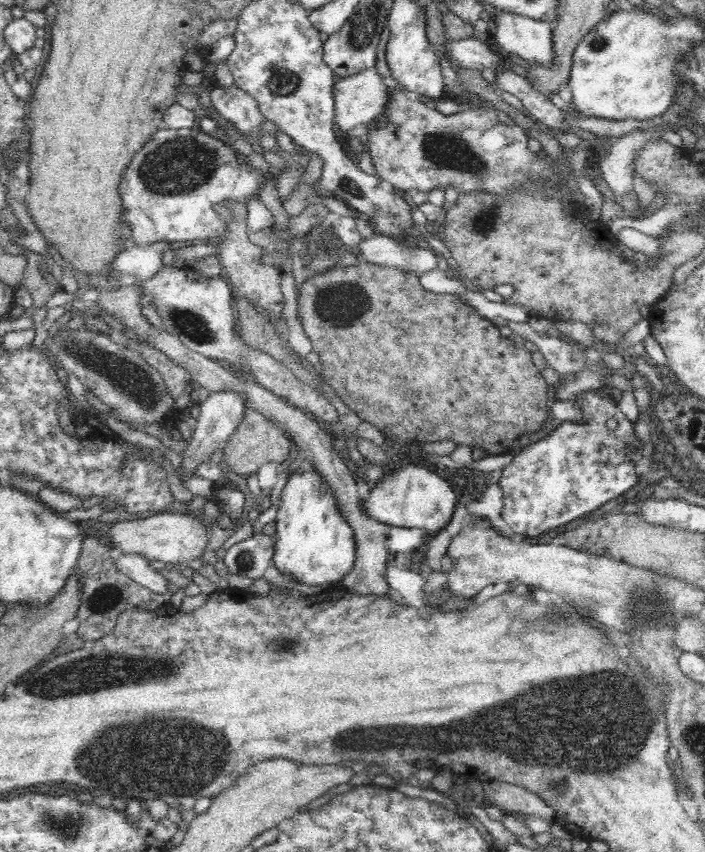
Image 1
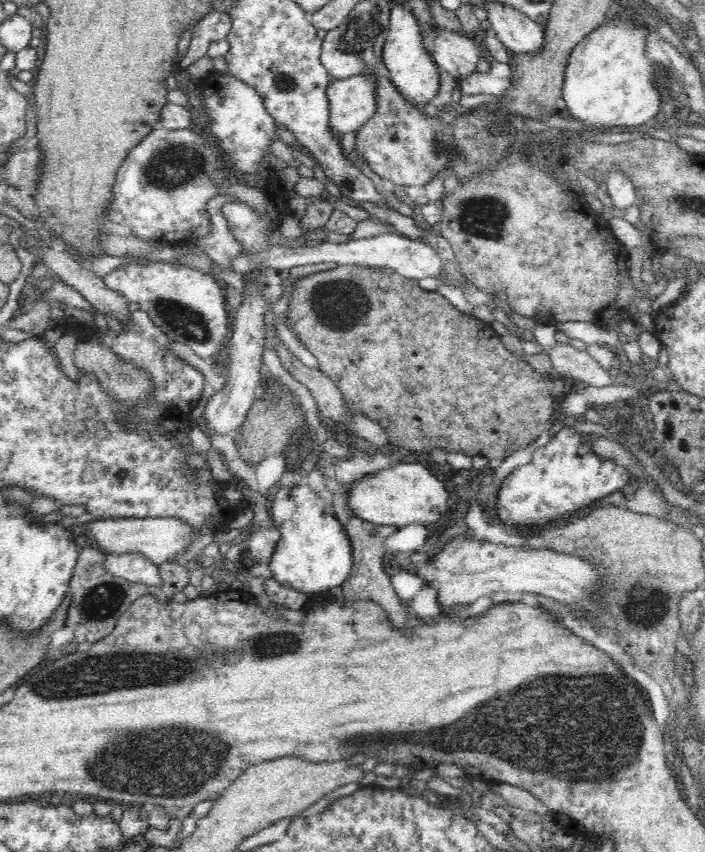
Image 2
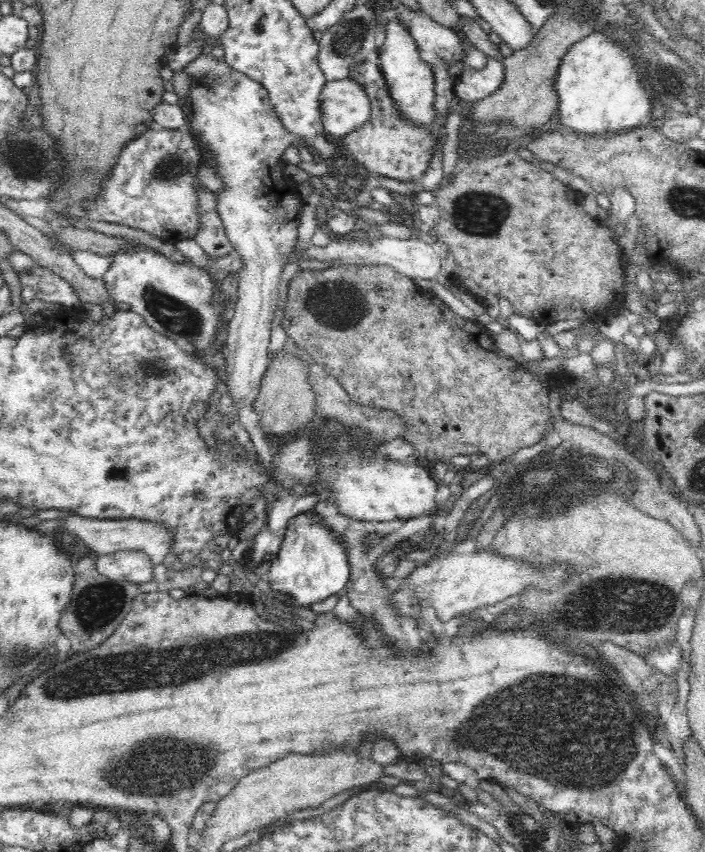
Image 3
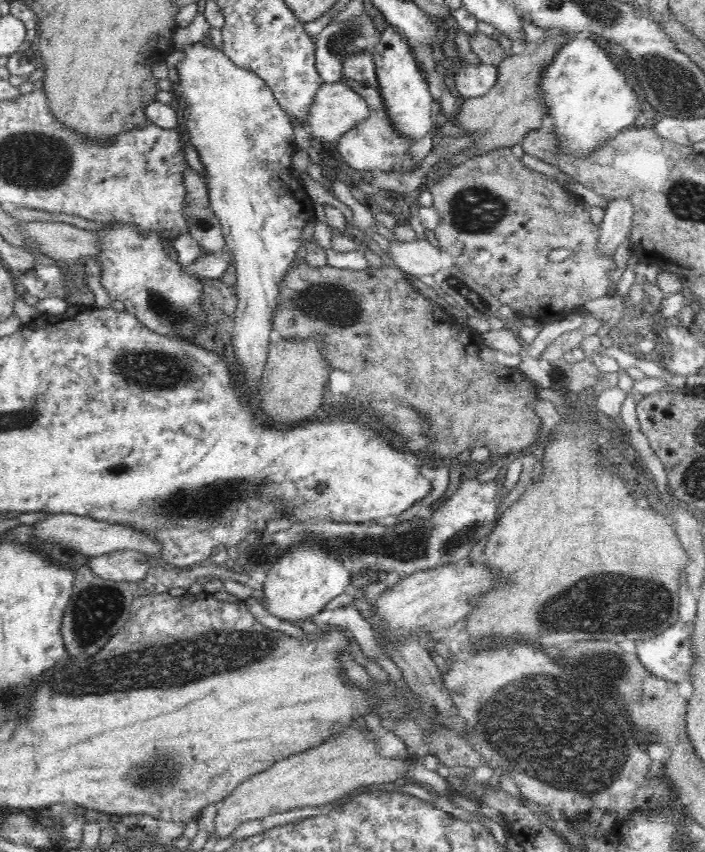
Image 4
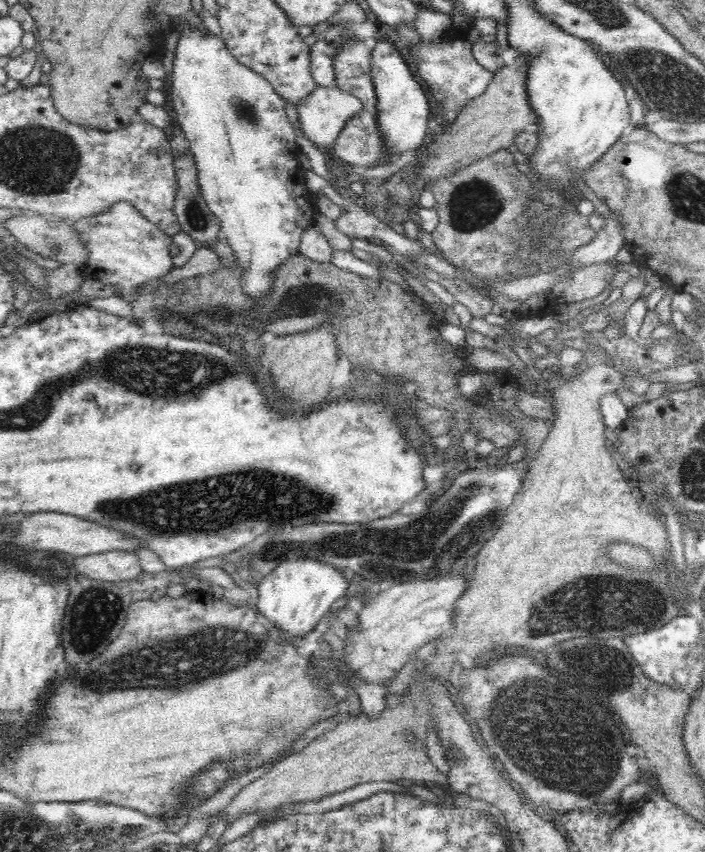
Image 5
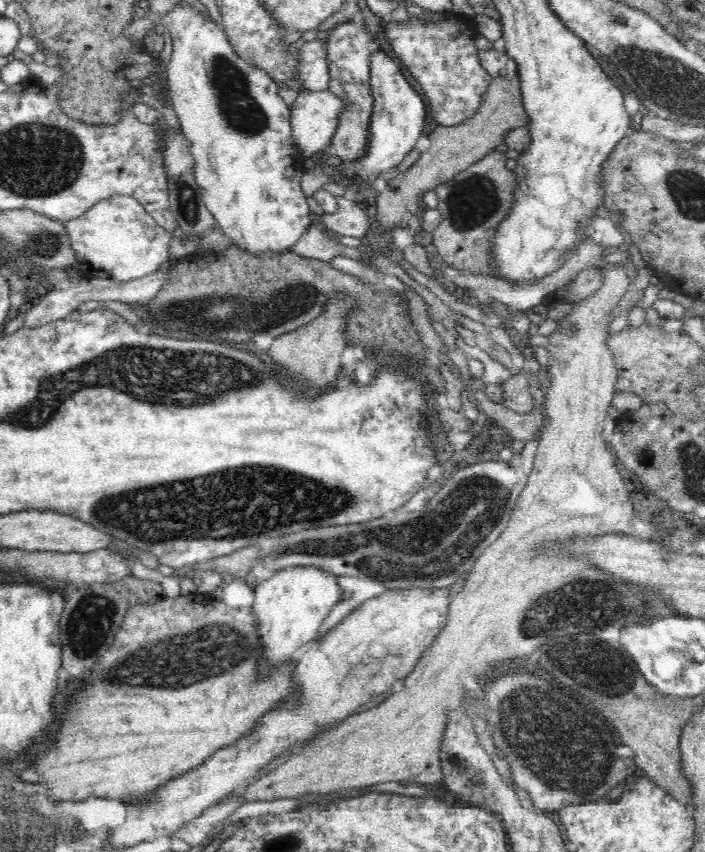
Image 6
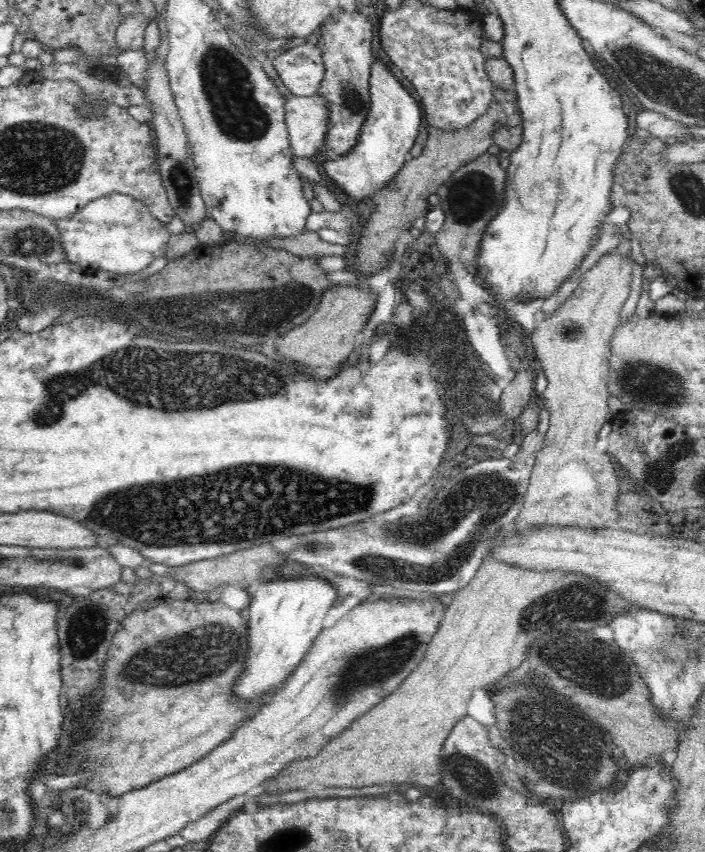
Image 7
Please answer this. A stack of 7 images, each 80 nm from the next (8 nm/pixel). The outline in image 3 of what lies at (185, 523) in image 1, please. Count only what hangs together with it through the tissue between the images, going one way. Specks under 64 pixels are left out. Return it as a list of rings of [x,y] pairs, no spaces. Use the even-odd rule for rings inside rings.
[[[74,513],[61,519],[62,524],[59,530],[68,532],[68,534],[75,537],[77,536],[83,547],[88,552],[96,555],[112,554],[120,550],[138,550],[148,555],[155,565],[162,563],[162,560],[172,550],[172,544],[174,544],[174,539],[172,539],[169,528],[155,522],[136,519],[118,521],[110,519],[100,520],[81,517]]]

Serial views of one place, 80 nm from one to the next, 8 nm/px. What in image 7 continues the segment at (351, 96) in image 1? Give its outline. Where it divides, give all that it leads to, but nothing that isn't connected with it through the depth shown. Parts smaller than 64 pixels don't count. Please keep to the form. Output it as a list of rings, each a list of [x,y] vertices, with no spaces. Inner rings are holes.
[[[290,93],[283,97],[291,151],[296,156],[314,158],[326,147],[327,100],[319,94],[306,97]]]

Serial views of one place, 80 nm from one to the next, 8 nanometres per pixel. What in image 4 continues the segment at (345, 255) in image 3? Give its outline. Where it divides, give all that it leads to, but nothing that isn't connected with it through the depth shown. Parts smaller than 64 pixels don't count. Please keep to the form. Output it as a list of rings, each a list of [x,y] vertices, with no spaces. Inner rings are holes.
[[[416,239],[410,242],[390,242],[387,252],[391,262],[400,270],[414,276],[433,276],[433,274],[448,264],[445,253],[432,246],[426,239]]]

